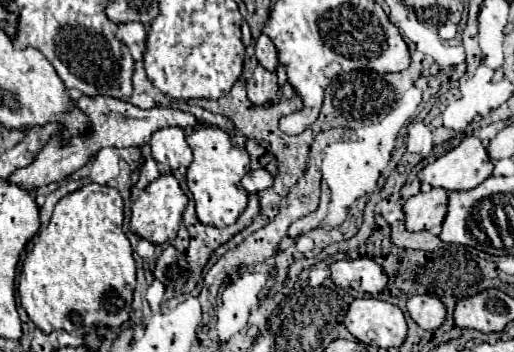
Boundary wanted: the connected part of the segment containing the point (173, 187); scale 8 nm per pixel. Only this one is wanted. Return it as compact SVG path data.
M160 175L144 191L140 191L136 203L132 205L130 231L136 233L140 239L148 239L154 245L162 245L166 241L172 241L178 235L186 203L188 203L188 197L180 189L178 181L172 175Z

